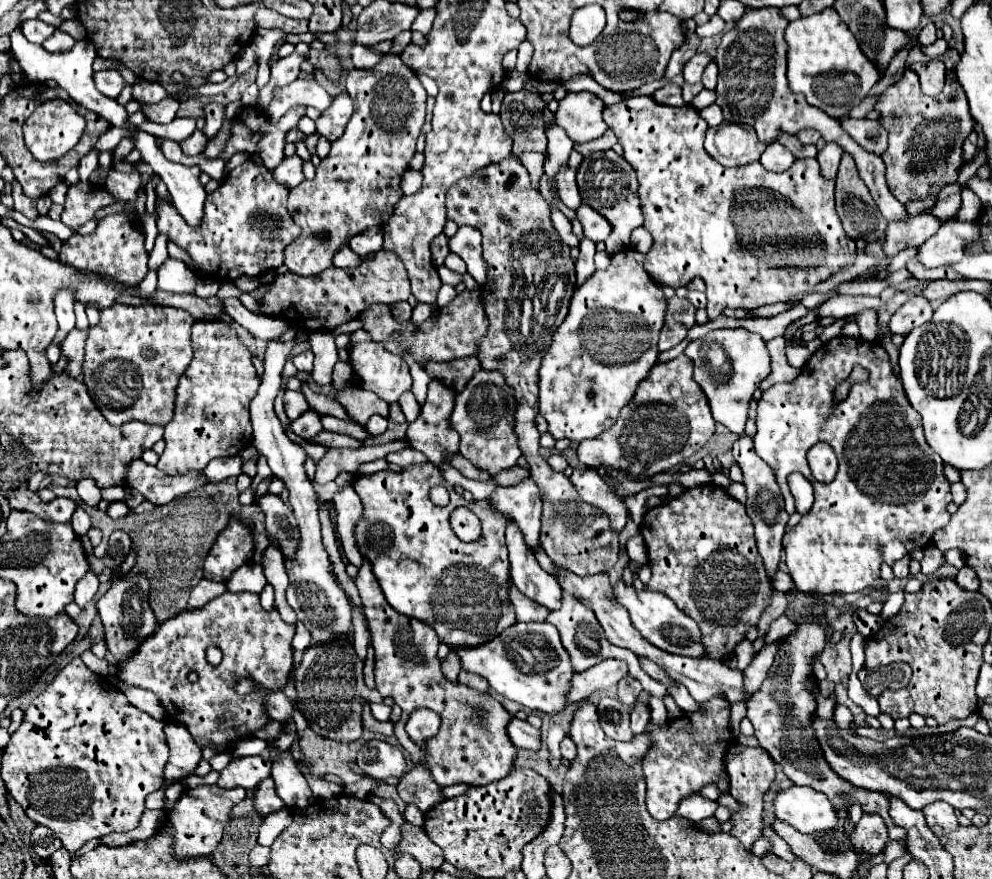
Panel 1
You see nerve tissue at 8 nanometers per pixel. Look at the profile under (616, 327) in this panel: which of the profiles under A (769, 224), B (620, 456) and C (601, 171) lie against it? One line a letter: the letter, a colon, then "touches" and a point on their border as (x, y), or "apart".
A: touches (649, 274)
B: touches (621, 408)
C: touches (620, 250)

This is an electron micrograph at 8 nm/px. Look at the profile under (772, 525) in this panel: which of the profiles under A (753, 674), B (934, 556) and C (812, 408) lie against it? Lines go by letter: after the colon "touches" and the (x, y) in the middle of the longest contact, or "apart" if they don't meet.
A: apart
B: apart
C: touches (772, 470)

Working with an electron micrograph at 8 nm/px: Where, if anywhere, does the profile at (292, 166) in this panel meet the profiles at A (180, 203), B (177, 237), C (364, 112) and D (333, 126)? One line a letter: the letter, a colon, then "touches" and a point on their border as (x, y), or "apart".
A: apart
B: touches (279, 182)
C: touches (299, 184)
D: apart

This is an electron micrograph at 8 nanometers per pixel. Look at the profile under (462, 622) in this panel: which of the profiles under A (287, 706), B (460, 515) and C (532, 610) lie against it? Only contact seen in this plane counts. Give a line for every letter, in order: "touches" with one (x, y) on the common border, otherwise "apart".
A: apart
B: touches (454, 531)
C: touches (510, 601)

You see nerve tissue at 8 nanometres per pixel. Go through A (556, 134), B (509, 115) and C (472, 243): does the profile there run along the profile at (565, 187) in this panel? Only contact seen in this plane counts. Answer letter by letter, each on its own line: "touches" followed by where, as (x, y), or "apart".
A: touches (555, 171)
B: apart
C: apart

